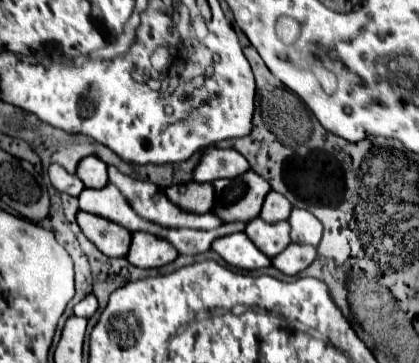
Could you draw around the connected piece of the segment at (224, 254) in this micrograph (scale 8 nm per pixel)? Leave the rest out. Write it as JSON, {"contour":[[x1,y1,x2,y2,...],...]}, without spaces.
{"contour":[[244,231,240,233,230,233,212,243,212,249,232,267,238,269,260,269,268,267,270,259,248,239]]}

